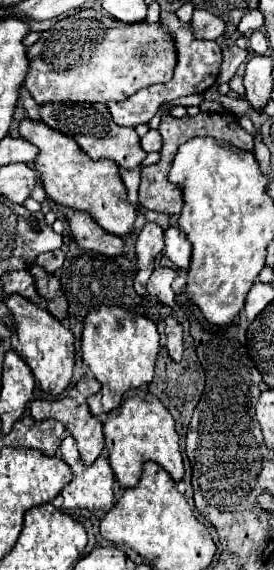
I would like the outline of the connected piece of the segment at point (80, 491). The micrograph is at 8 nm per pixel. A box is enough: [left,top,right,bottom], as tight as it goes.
[59,436,115,510]

